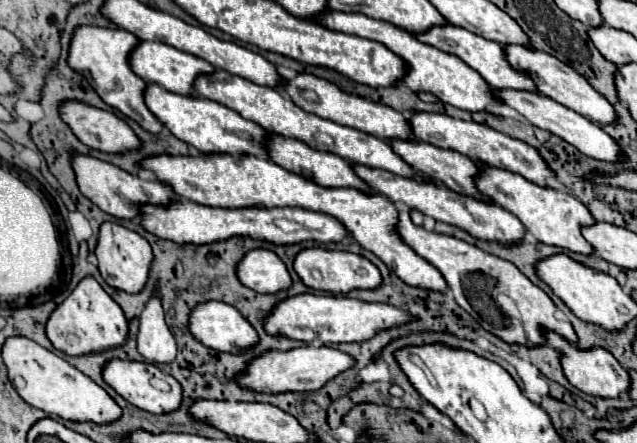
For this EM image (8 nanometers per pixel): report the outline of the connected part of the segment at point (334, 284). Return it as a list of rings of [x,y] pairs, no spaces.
[[[303,248],[297,252],[293,260],[293,268],[301,282],[313,290],[347,294],[353,288],[377,288],[381,284],[381,274],[375,264],[371,264],[365,256],[341,252],[341,250],[325,250],[325,248]]]

